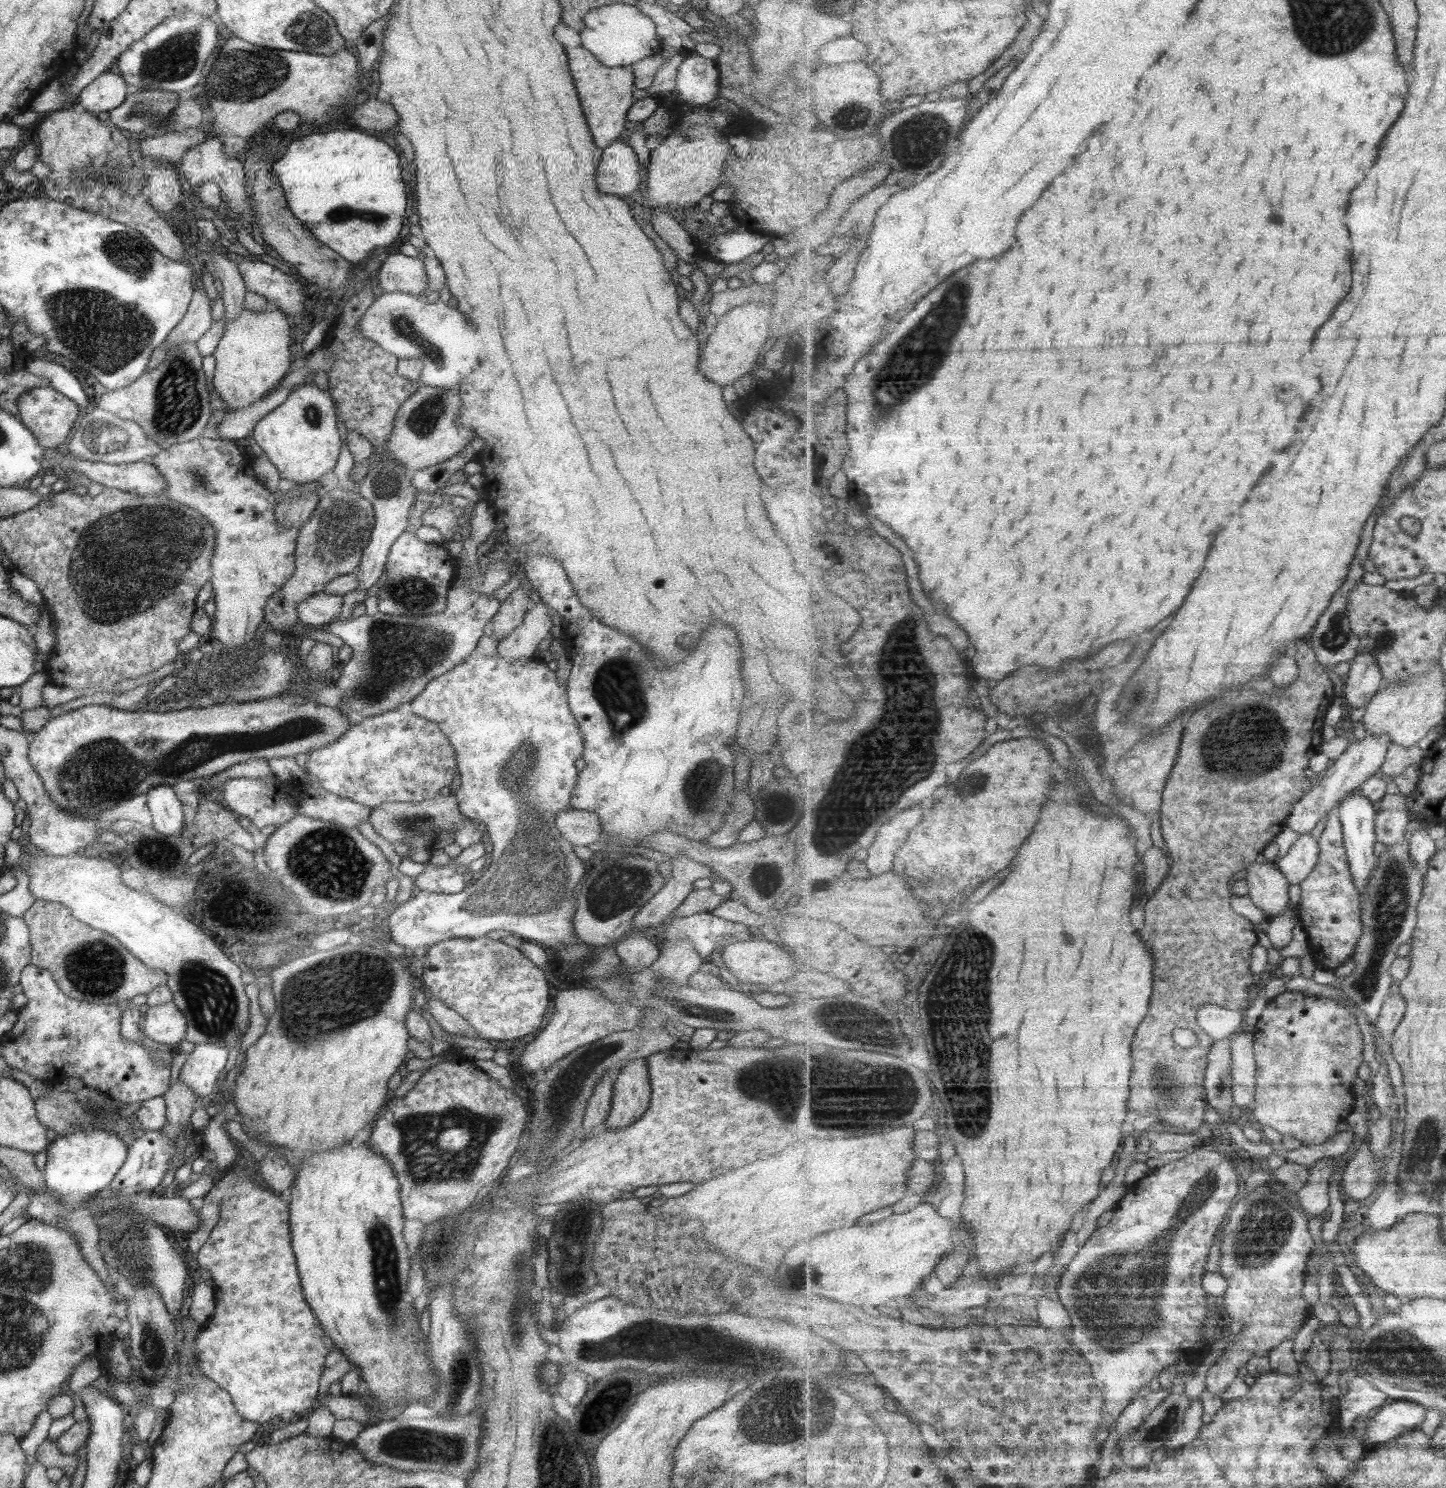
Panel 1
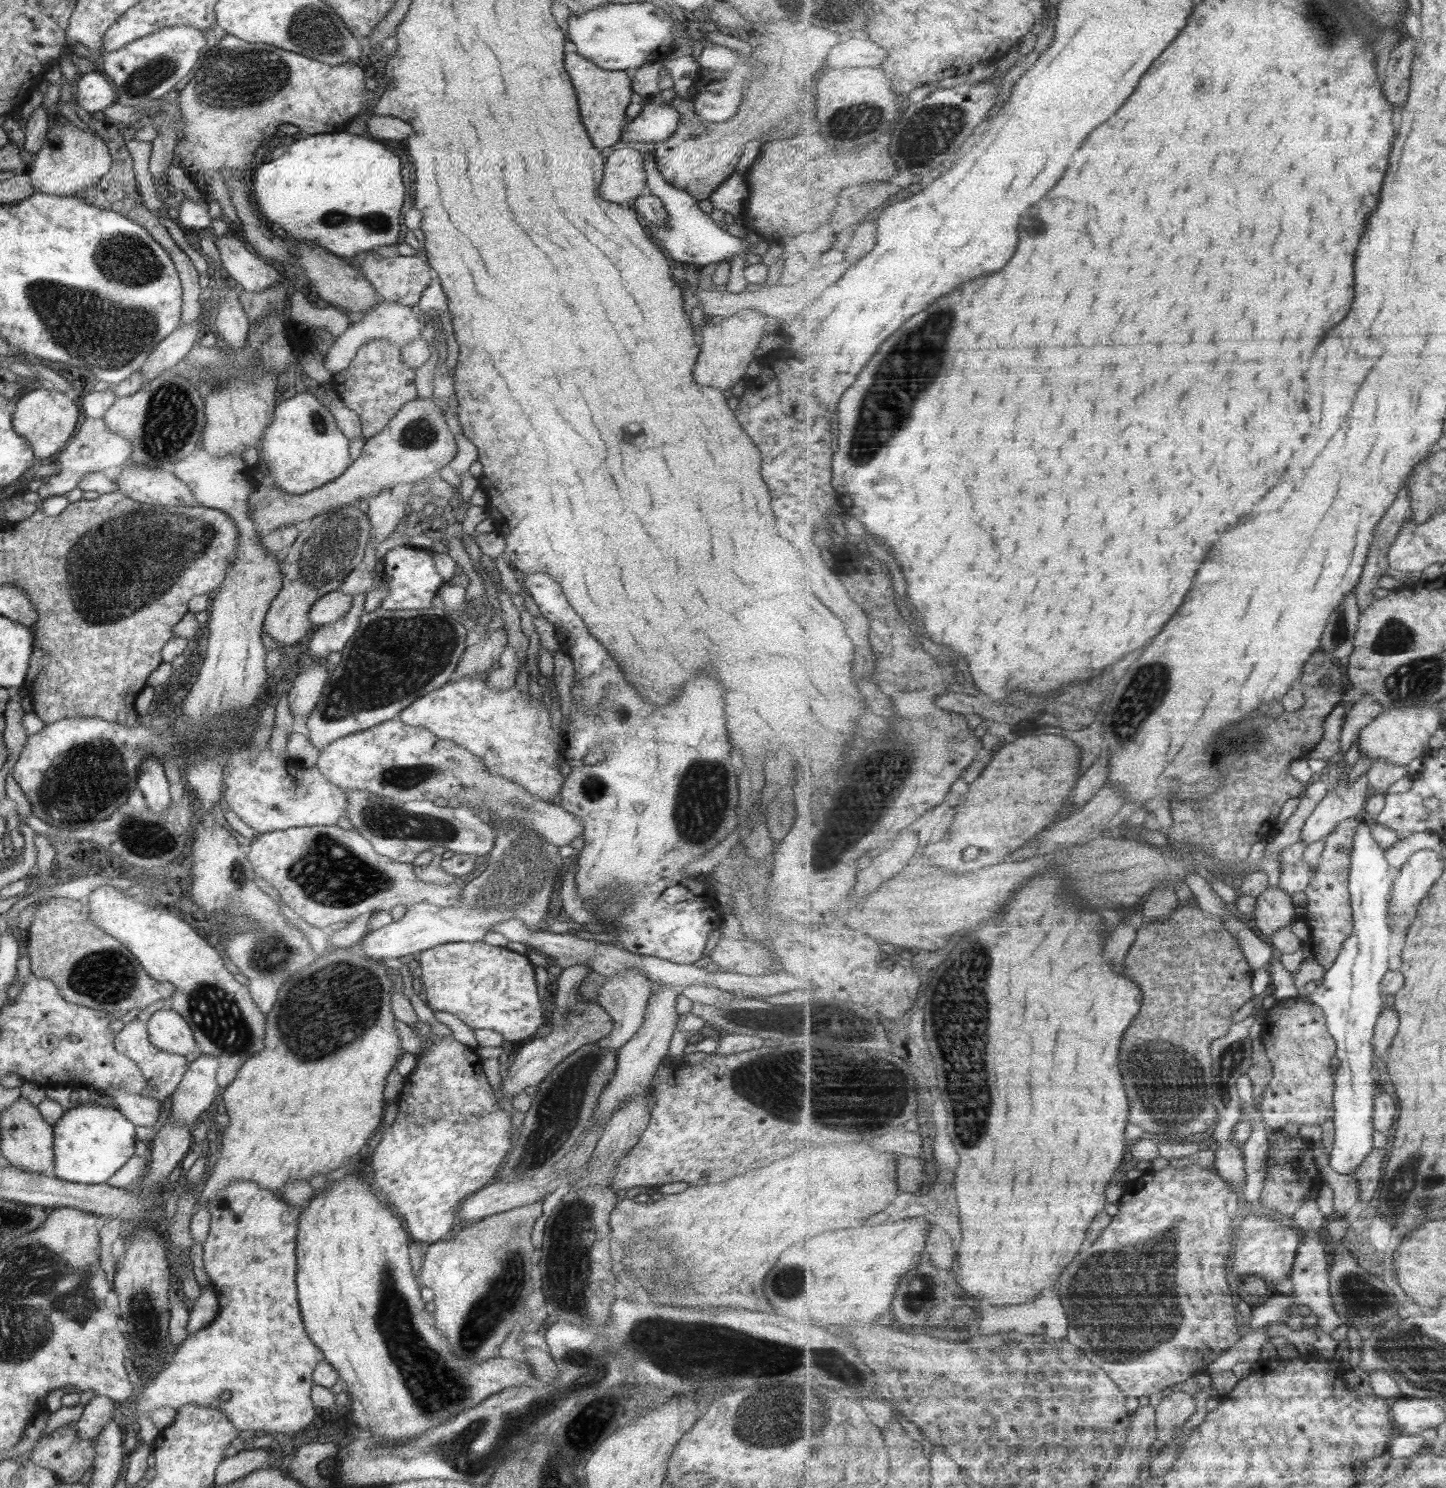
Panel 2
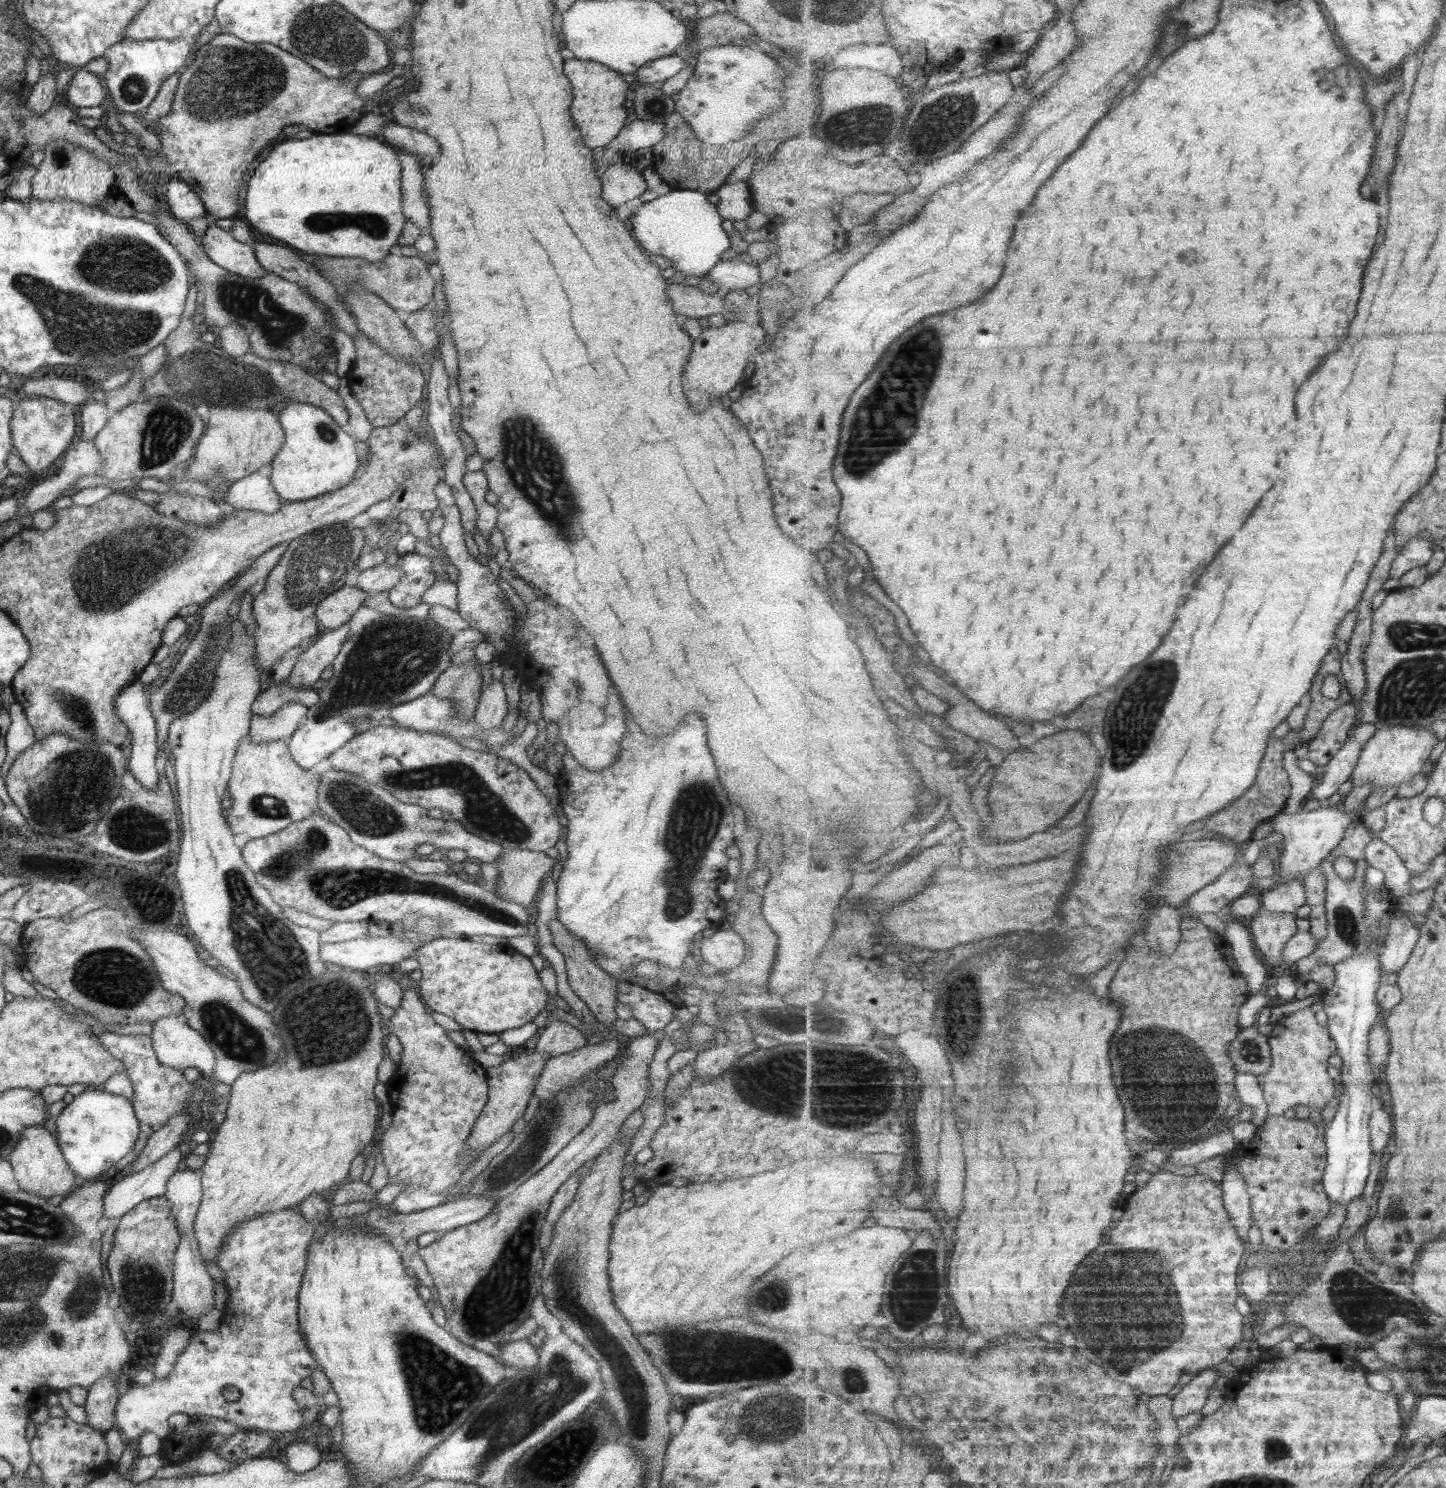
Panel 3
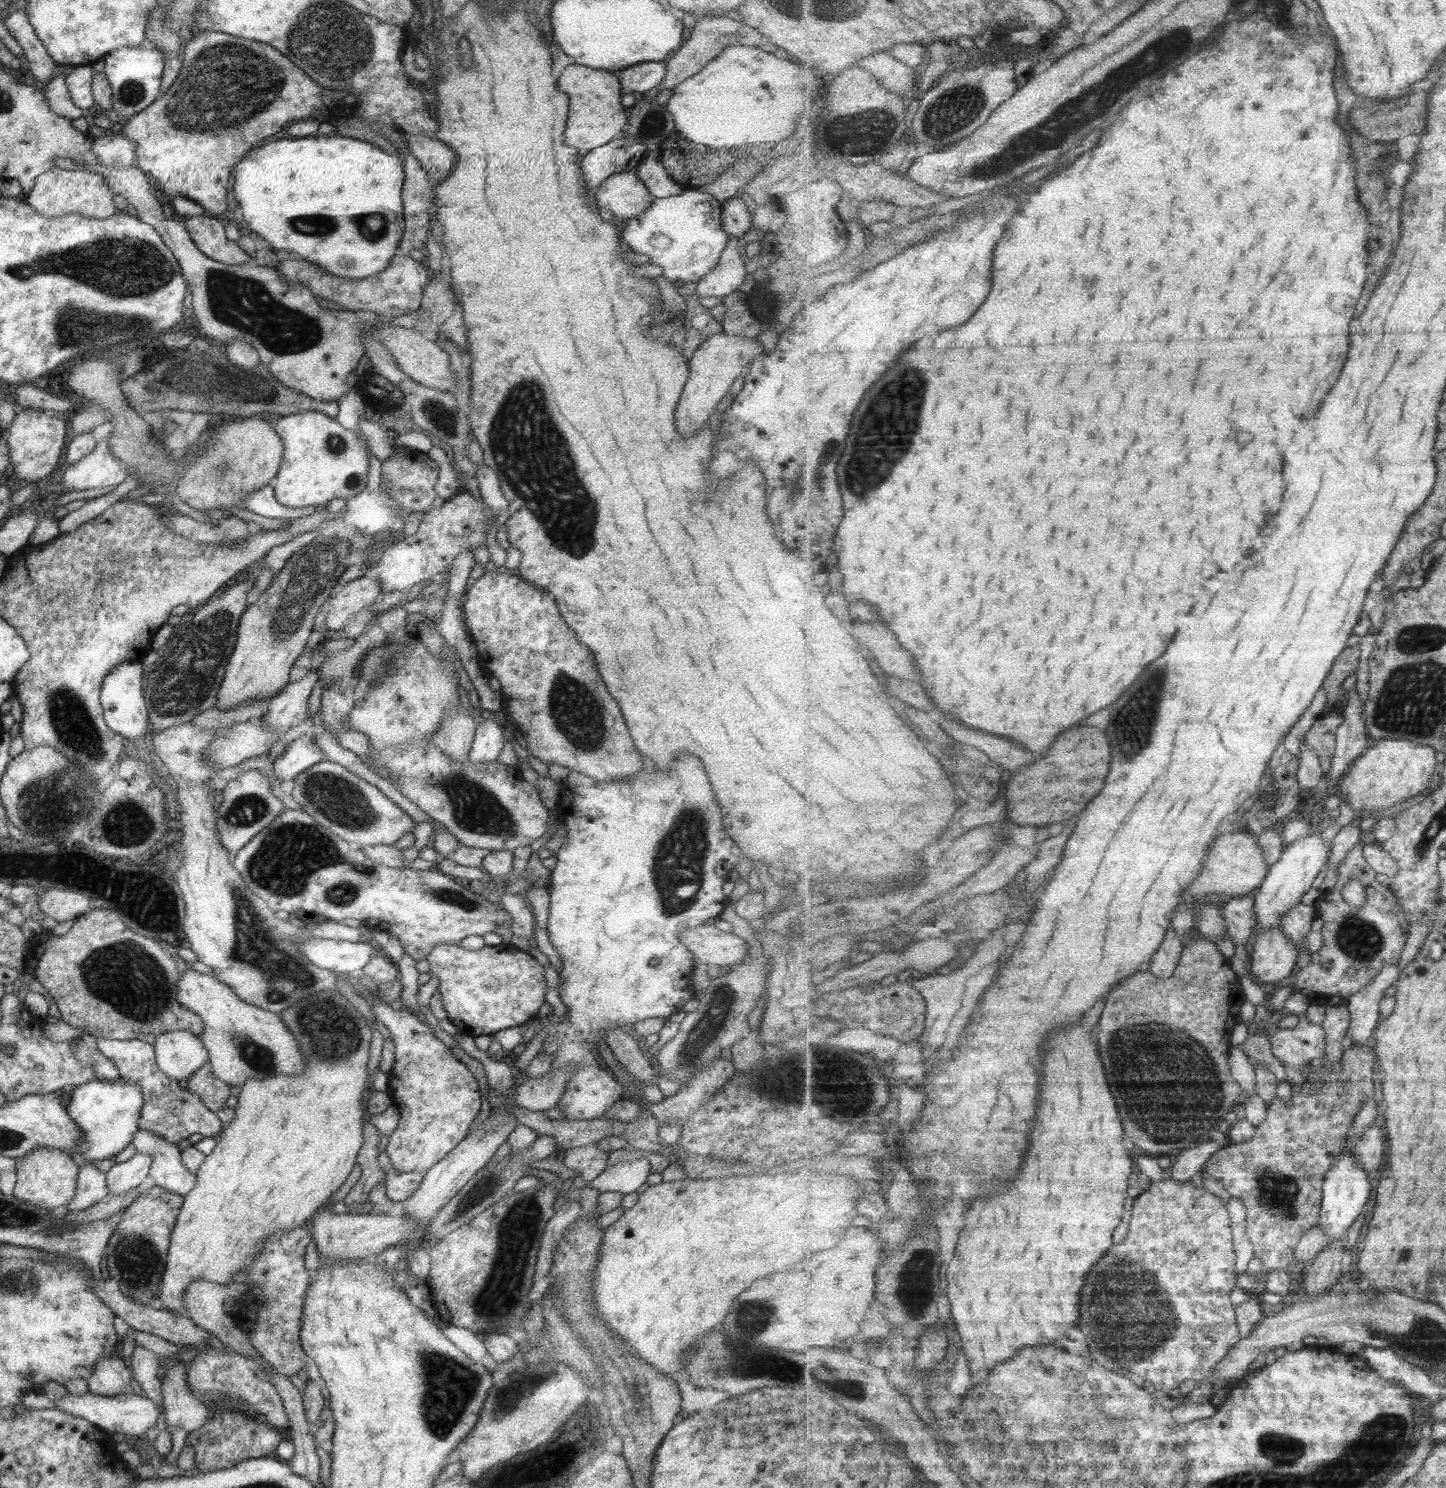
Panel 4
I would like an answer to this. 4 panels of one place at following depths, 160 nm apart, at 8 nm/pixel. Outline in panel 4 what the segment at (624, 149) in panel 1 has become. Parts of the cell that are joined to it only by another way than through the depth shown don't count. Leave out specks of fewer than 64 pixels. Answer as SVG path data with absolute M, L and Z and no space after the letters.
M634 173L609 175L594 194L596 205L609 219L619 224L645 212L653 196Z

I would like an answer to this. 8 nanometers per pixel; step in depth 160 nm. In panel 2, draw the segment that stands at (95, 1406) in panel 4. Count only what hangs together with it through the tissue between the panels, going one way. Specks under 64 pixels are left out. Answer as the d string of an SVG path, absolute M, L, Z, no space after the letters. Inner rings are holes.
M230 1182L217 1196L209 1199L209 1232L202 1243L202 1259L205 1273L215 1291L219 1310L213 1322L195 1334L187 1336L175 1349L171 1361L146 1386L142 1386L129 1406L129 1414L123 1418L125 1438L122 1446L131 1451L137 1447L137 1418L149 1417L154 1408L170 1406L176 1411L186 1404L214 1406L239 1431L285 1432L294 1434L301 1428L312 1426L315 1406L310 1399L312 1372L322 1359L320 1350L311 1342L305 1331L296 1299L297 1219L300 1209L281 1200L280 1197L261 1189L253 1182ZM221 1392L230 1392L228 1400L220 1401Z

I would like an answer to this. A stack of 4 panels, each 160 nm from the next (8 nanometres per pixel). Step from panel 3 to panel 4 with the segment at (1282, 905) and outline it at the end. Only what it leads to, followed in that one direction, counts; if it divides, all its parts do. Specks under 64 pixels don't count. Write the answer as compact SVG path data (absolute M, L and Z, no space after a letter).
M1302 903L1284 912L1280 927L1285 931L1285 934L1288 934L1288 937L1292 939L1292 943L1300 952L1298 959L1299 967L1310 964L1314 958L1314 954L1311 954L1304 947L1304 944L1306 944L1305 936L1311 932L1311 924L1313 924L1313 920L1317 916L1319 914L1313 905L1307 906Z

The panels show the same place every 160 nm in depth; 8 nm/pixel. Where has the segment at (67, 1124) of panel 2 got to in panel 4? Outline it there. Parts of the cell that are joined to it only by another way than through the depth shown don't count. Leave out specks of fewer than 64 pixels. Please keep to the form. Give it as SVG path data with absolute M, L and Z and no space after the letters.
M121 1078L114 1081L90 1080L76 1086L70 1094L65 1108L69 1118L81 1129L78 1142L79 1161L103 1160L113 1158L129 1142L137 1123L143 1104L141 1089Z

